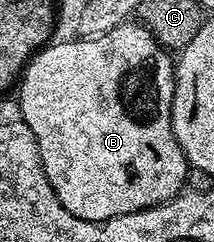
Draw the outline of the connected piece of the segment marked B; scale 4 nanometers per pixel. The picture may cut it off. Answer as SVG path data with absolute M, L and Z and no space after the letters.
M125 23L114 27L114 31L103 33L100 37L60 41L57 45L49 43L43 46L33 53L32 60L24 66L24 72L18 82L18 90L20 89L18 104L26 123L30 123L30 131L34 131L34 139L38 143L46 179L50 179L50 187L54 187L54 195L58 195L58 203L62 203L62 207L66 207L70 215L83 221L105 221L122 215L130 215L130 211L142 211L161 205L181 193L188 179L190 166L178 139L174 139L174 127L172 126L172 100L176 78L173 58L169 50L152 38L152 33L144 24L132 24Z

